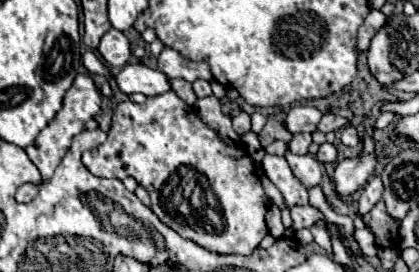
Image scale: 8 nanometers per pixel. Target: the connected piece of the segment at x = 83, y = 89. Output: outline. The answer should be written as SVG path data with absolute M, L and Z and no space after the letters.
M77 74L77 78L73 80L73 86L65 92L63 108L43 128L43 132L39 132L35 142L25 148L31 162L39 168L39 172L43 176L43 182L47 182L53 176L53 170L59 166L59 162L63 160L63 156L71 148L71 138L75 138L85 128L85 122L89 118L97 116L99 112L101 112L101 92L99 92L99 88L95 86L95 82L93 82L93 78L89 74Z

